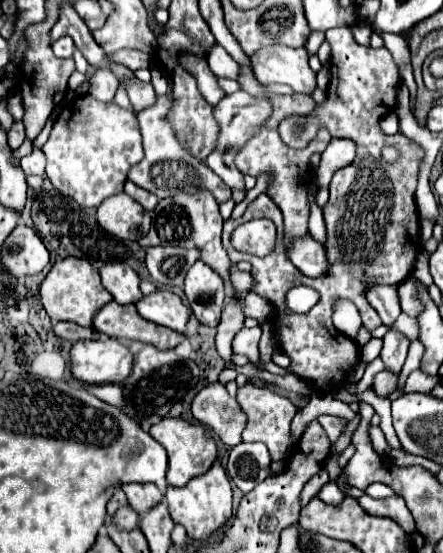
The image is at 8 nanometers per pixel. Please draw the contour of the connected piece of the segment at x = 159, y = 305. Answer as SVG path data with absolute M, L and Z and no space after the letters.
M155 290L153 294L143 296L135 304L135 308L139 316L143 316L145 320L157 322L175 332L185 334L185 324L189 320L189 308L171 290Z

